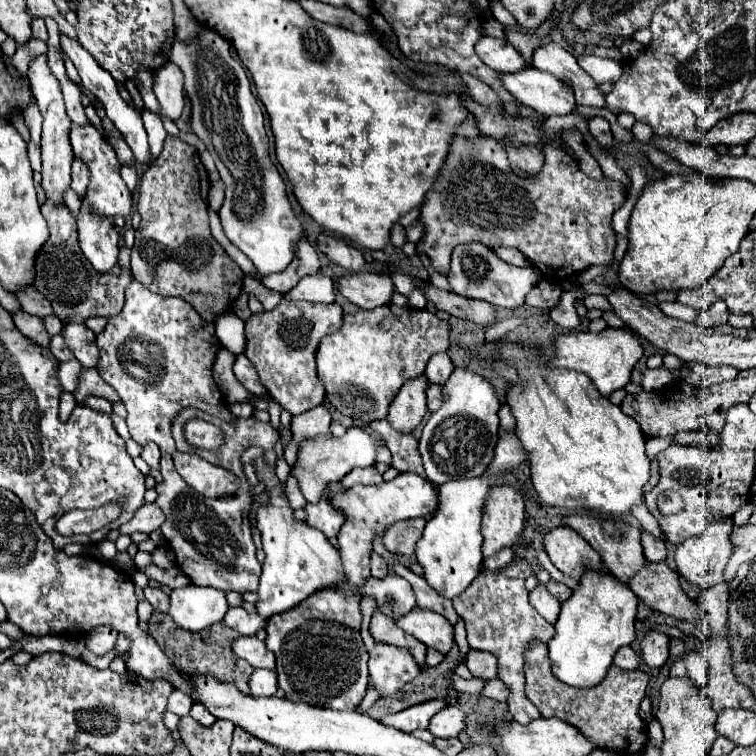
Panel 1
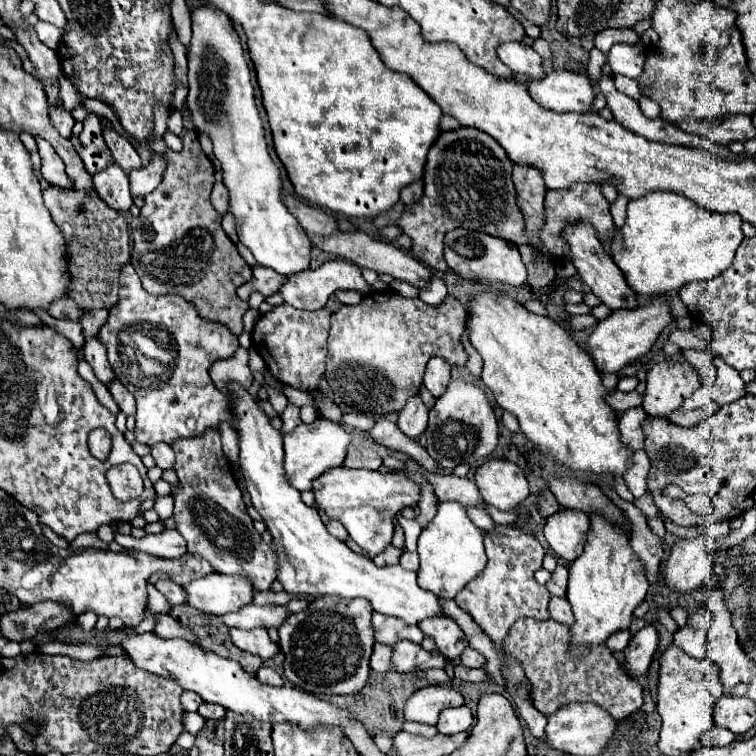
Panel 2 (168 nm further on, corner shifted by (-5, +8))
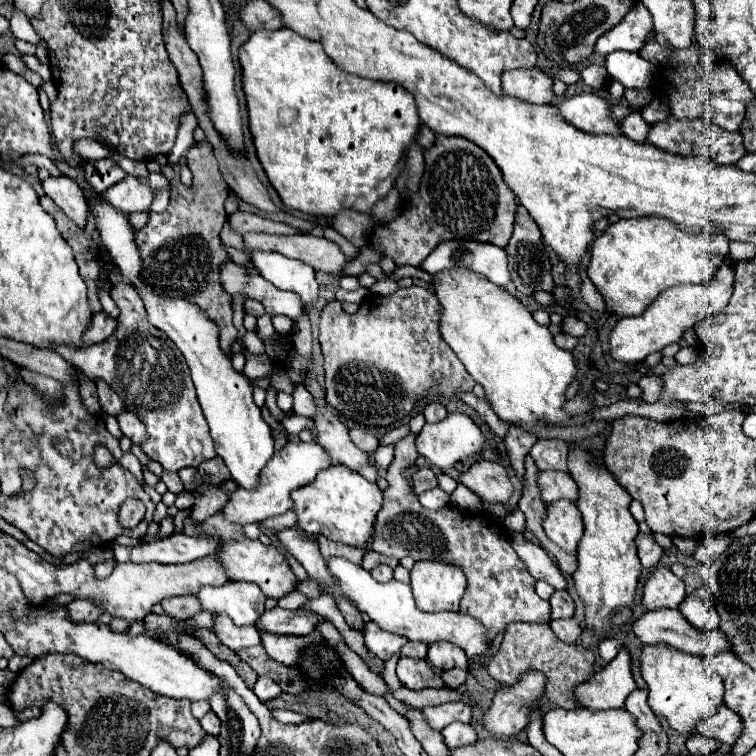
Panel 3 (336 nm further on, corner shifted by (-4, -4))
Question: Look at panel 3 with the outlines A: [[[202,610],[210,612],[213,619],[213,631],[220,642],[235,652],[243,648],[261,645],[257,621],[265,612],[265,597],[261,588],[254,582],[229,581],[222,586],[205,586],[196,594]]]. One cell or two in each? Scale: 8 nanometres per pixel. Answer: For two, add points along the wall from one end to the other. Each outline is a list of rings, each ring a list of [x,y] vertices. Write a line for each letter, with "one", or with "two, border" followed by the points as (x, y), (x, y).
A: two, border (212, 615), (216, 613), (225, 614), (237, 625), (256, 625)

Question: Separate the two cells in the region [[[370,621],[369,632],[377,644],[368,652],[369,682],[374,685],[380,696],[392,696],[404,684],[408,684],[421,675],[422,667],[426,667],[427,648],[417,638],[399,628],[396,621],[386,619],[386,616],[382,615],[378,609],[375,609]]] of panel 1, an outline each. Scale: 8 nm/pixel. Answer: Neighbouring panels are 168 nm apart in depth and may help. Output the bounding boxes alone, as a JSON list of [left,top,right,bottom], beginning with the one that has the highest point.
[[369,609,427,667],[368,642,422,696]]

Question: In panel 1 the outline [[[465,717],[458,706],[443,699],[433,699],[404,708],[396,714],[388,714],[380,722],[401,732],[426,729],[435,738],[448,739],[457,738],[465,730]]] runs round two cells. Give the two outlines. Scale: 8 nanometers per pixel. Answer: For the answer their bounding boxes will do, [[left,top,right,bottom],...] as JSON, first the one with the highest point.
[[380,699,448,733],[426,704,466,738]]

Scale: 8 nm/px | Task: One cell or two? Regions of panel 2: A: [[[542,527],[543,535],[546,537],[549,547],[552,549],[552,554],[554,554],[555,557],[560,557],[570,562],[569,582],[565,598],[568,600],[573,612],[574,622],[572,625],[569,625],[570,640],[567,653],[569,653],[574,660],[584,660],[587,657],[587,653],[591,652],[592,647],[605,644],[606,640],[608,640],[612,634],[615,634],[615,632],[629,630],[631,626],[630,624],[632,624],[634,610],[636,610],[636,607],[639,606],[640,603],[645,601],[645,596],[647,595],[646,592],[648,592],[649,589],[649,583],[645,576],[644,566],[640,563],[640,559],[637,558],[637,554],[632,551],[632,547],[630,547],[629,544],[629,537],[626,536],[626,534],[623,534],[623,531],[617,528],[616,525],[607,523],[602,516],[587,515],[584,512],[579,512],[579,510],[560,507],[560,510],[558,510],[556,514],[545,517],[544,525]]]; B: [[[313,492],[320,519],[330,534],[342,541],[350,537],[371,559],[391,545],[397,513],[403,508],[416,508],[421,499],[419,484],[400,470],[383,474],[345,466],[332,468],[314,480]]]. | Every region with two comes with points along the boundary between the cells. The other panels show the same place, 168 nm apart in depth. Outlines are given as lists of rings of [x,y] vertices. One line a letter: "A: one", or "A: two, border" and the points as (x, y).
A: two, border (589, 515), (589, 529), (581, 554), (570, 563)
B: two, border (318, 509), (320, 508), (331, 517), (334, 517), (349, 536)

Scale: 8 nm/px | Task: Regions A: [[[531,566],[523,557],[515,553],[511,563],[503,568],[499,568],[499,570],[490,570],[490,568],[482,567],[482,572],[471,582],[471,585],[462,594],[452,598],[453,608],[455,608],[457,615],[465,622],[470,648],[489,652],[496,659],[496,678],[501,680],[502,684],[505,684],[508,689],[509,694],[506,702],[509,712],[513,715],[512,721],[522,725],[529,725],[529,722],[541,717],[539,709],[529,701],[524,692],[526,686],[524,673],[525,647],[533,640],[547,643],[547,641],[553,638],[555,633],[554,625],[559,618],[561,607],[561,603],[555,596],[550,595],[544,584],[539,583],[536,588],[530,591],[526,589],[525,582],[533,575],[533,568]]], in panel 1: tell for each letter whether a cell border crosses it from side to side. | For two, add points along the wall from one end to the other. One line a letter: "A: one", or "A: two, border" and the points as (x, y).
A: two, border (529, 591), (529, 602), (553, 625)

